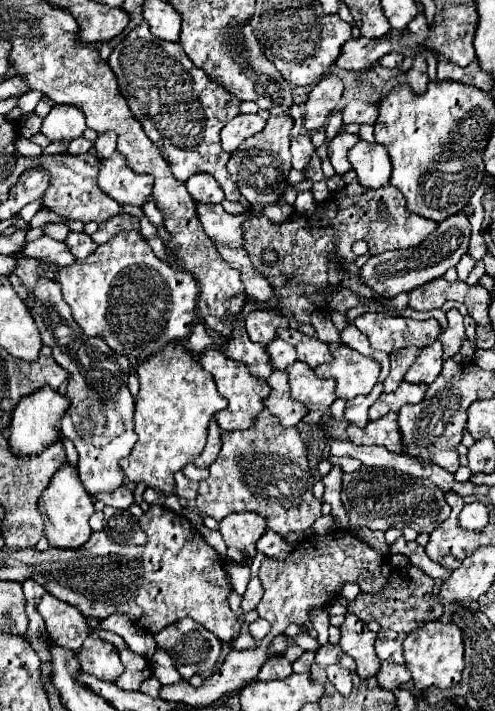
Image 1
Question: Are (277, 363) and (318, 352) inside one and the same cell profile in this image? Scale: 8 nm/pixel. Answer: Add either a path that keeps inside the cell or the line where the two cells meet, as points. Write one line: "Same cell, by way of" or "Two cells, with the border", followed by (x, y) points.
Two cells, with the border (276, 338), (282, 339), (283, 341), (286, 341), (287, 343), (293, 345), (294, 350), (296, 350), (296, 356), (298, 360)

